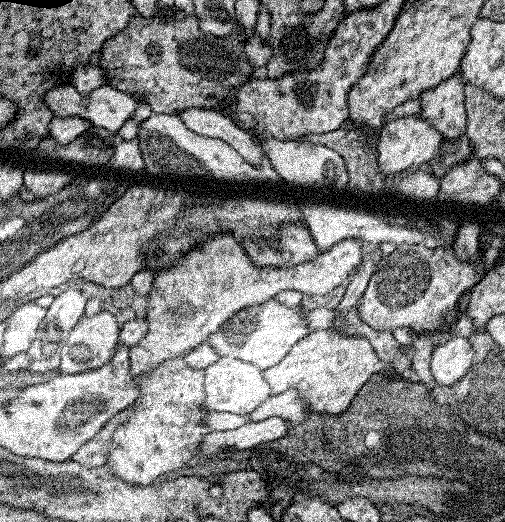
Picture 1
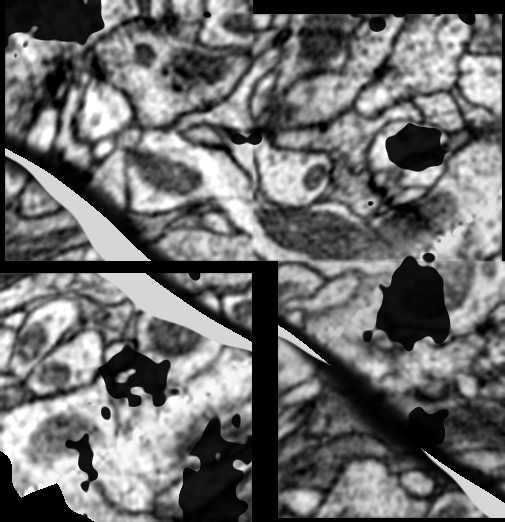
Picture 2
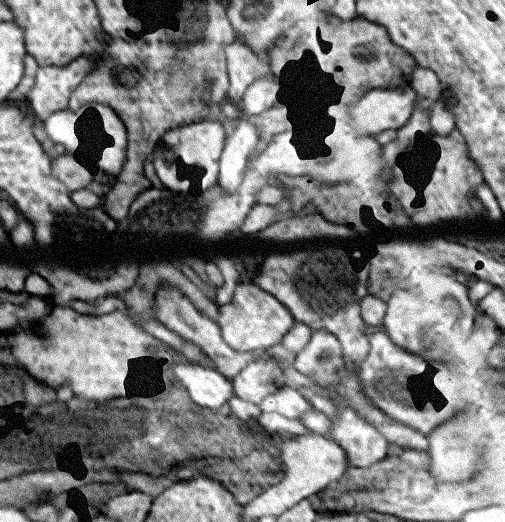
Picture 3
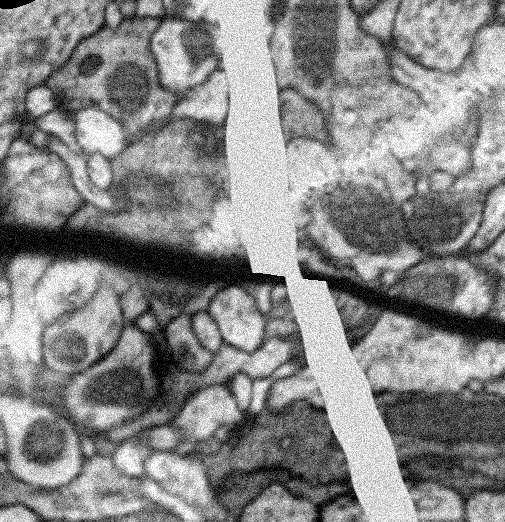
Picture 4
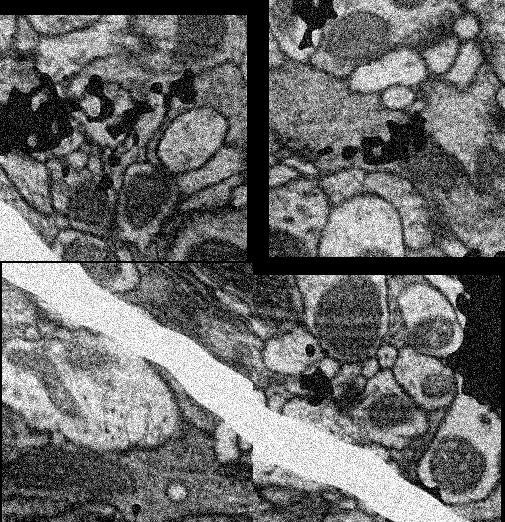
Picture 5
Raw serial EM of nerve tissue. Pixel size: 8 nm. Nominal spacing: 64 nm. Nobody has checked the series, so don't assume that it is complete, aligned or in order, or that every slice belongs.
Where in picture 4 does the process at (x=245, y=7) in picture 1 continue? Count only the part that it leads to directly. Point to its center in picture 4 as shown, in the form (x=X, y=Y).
(x=190, y=0)

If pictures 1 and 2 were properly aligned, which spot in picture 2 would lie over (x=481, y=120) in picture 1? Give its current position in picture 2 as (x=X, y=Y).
(x=477, y=121)

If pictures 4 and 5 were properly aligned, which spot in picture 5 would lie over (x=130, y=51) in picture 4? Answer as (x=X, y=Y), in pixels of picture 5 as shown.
(x=348, y=4)

